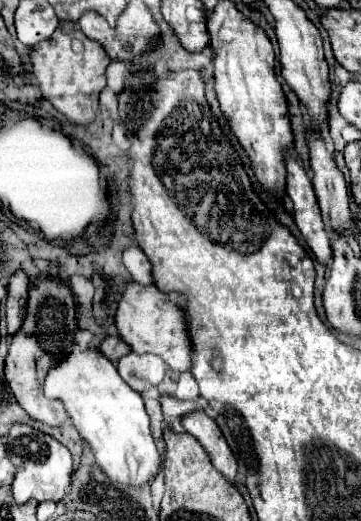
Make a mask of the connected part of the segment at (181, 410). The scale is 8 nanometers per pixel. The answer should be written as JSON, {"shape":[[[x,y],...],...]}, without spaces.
{"shape":[[[167,394],[161,396],[159,402],[163,406],[163,414],[165,414],[165,424],[167,426],[171,426],[171,422],[175,418],[183,418],[183,416],[193,414],[197,410],[207,410],[207,404],[209,404],[203,396],[199,396],[195,400],[179,400],[179,398],[167,396]]]}

